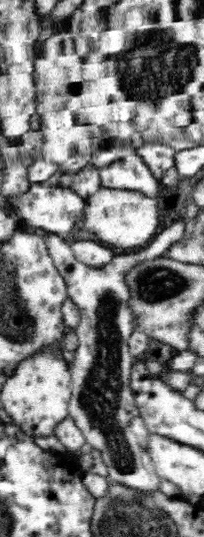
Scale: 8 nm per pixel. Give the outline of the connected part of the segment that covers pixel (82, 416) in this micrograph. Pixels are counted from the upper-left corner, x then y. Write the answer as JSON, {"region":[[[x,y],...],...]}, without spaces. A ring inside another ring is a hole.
{"region":[[[178,219],[162,234],[156,235],[140,254],[115,255],[104,268],[92,268],[78,262],[65,238],[41,233],[58,271],[65,277],[68,297],[80,307],[81,319],[76,326],[79,345],[73,353],[73,364],[70,364],[72,395],[69,415],[76,421],[85,441],[101,452],[109,473],[106,477],[108,483],[119,483],[148,495],[160,490],[162,481],[147,450],[150,432],[140,417],[131,387],[131,373],[137,358],[130,353],[128,340],[137,328],[127,306],[129,292],[123,274],[138,261],[165,256],[168,248],[182,238],[184,227],[184,221]]]}

